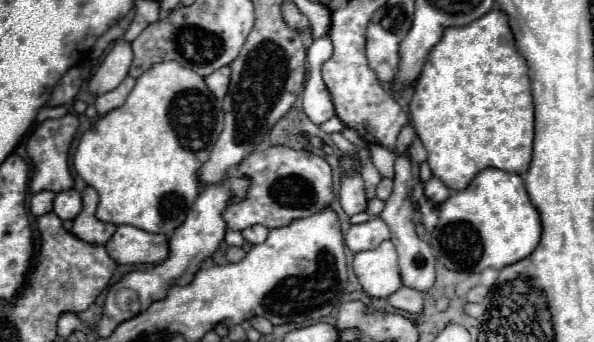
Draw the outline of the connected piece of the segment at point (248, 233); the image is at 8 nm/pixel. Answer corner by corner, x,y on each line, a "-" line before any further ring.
251,226
251,228
245,228
241,234
243,234
243,238
245,238
249,244
261,244
261,242
267,240
269,228
265,228
265,226

